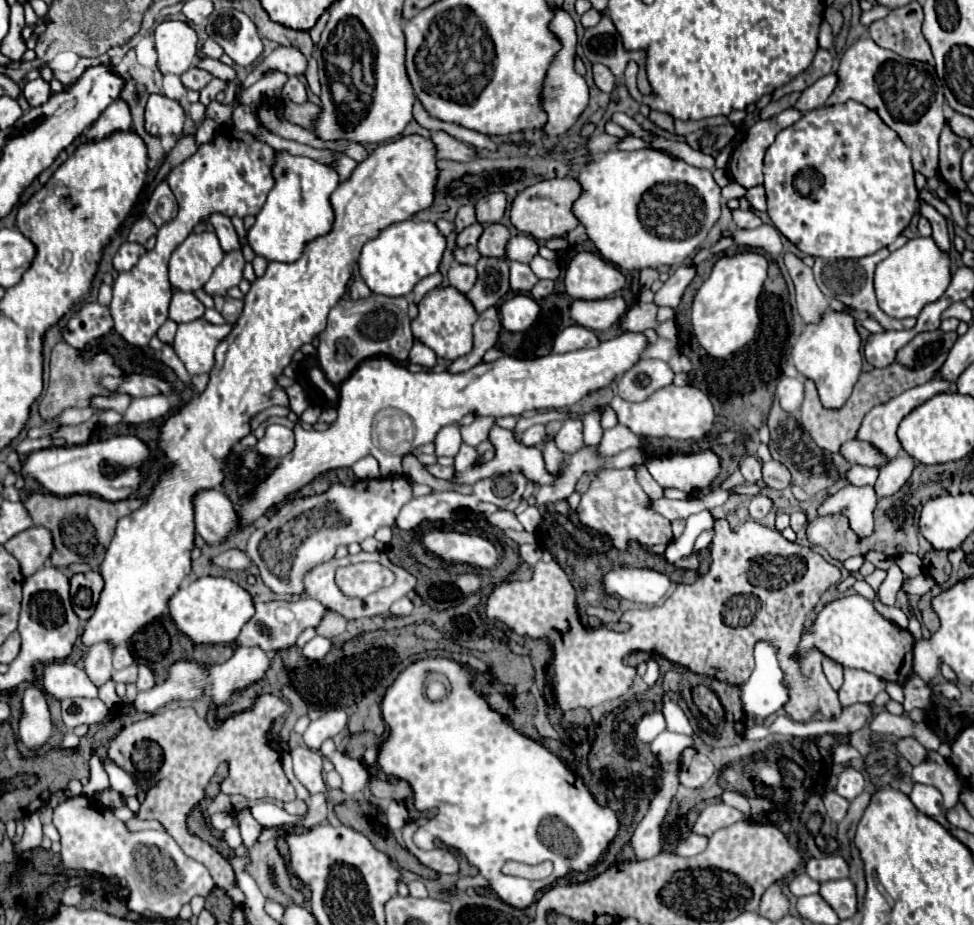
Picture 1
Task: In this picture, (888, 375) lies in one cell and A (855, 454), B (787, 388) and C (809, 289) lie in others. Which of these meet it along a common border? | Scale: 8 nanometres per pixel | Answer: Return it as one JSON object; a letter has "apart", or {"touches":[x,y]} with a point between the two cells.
{"A":{"touches":[845,441]},"B":{"touches":[803,395]},"C":"apart"}

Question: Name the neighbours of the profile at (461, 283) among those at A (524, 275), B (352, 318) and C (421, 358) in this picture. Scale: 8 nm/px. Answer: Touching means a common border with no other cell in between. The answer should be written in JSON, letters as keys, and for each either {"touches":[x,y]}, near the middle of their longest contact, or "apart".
{"A":"apart","B":"apart","C":"apart"}

